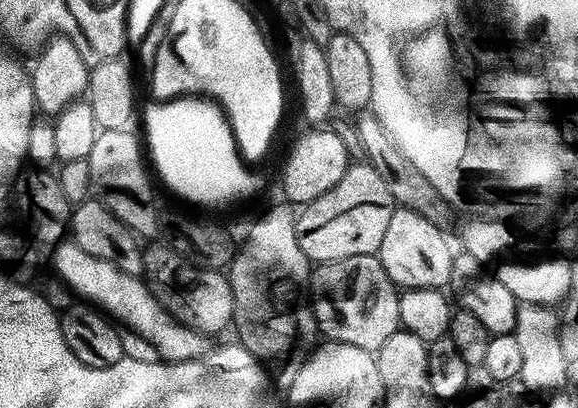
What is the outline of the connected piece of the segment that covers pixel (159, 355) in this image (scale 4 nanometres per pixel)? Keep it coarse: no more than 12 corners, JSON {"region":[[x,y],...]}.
{"region":[[53,247],[54,274],[139,339],[133,359],[176,363],[208,350],[139,275]]}

